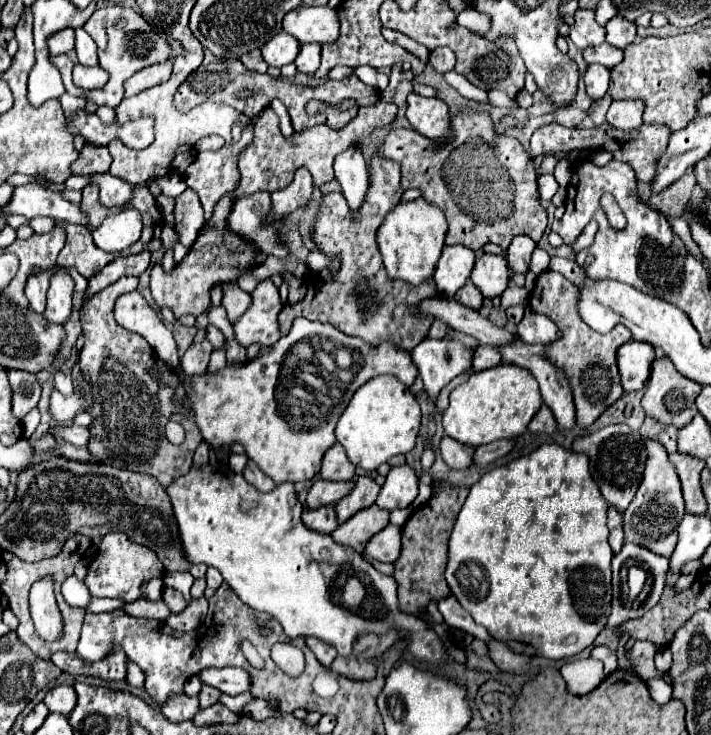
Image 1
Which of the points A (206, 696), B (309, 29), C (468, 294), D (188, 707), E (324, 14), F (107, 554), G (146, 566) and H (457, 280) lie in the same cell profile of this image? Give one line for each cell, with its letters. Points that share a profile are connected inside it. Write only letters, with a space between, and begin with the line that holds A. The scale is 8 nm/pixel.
A
B E
C
D
F G
H

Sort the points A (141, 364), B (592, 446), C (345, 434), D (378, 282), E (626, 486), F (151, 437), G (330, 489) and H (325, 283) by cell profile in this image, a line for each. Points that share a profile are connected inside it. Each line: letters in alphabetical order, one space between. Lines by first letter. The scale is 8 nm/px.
A F
B E
C
D H
G

